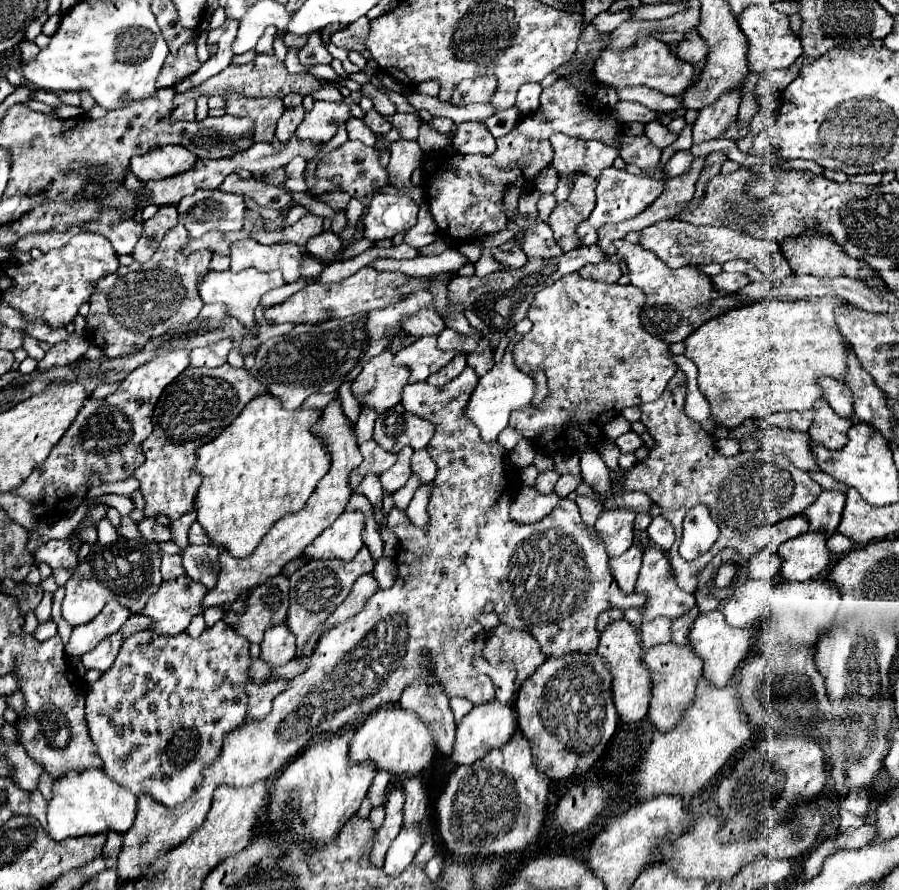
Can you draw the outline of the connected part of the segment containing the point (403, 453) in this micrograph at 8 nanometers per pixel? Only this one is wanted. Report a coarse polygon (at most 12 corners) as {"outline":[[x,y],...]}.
{"outline":[[412,448],[398,452],[396,464],[380,476],[386,494],[400,490],[410,478]]}

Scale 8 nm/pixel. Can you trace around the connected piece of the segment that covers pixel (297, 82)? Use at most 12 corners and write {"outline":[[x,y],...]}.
{"outline":[[276,56],[224,68],[198,90],[174,94],[170,110],[198,96],[230,90],[254,98],[306,96],[322,84],[288,74]]}

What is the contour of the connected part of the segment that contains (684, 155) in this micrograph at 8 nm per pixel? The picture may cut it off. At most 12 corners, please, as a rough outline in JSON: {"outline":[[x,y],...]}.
{"outline":[[674,152],[664,166],[664,178],[690,172],[692,152]]}

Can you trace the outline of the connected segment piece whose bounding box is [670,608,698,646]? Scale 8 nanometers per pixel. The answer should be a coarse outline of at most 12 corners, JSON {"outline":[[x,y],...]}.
{"outline":[[698,608],[672,622],[672,642],[688,644],[688,632]]}

